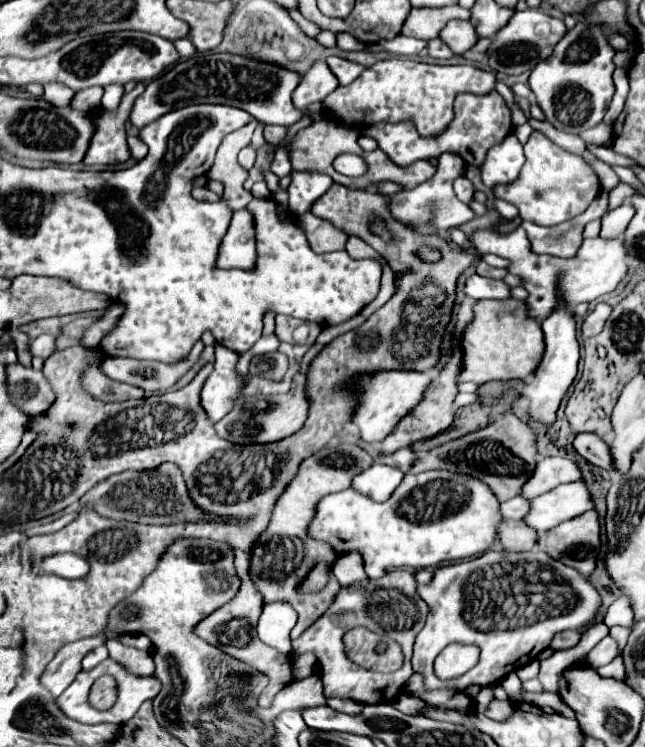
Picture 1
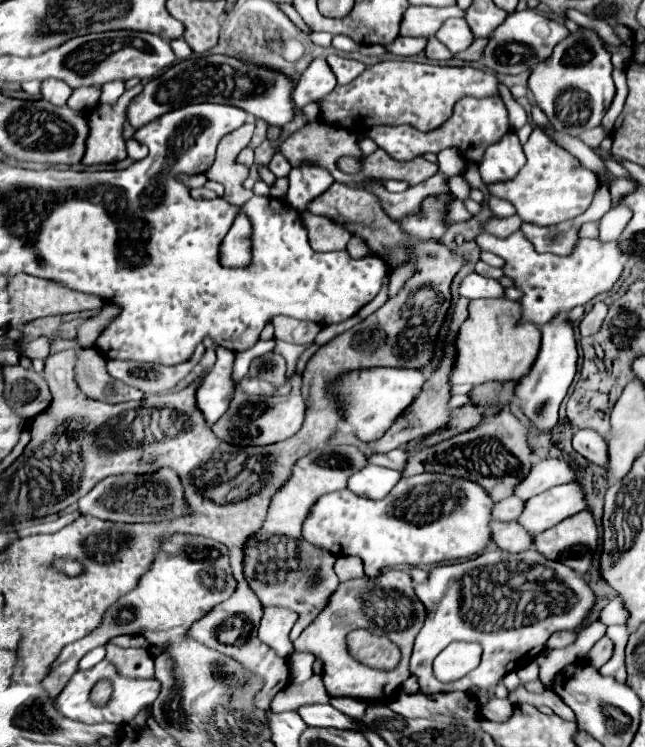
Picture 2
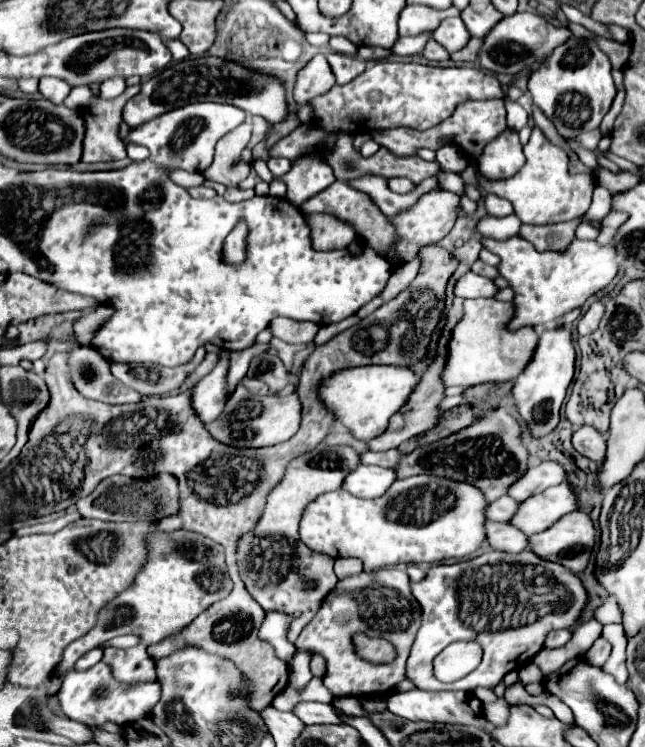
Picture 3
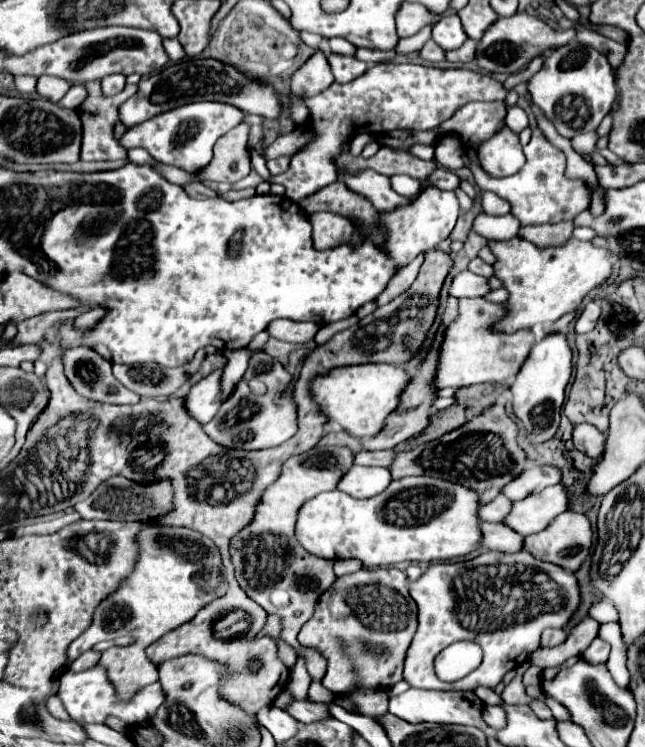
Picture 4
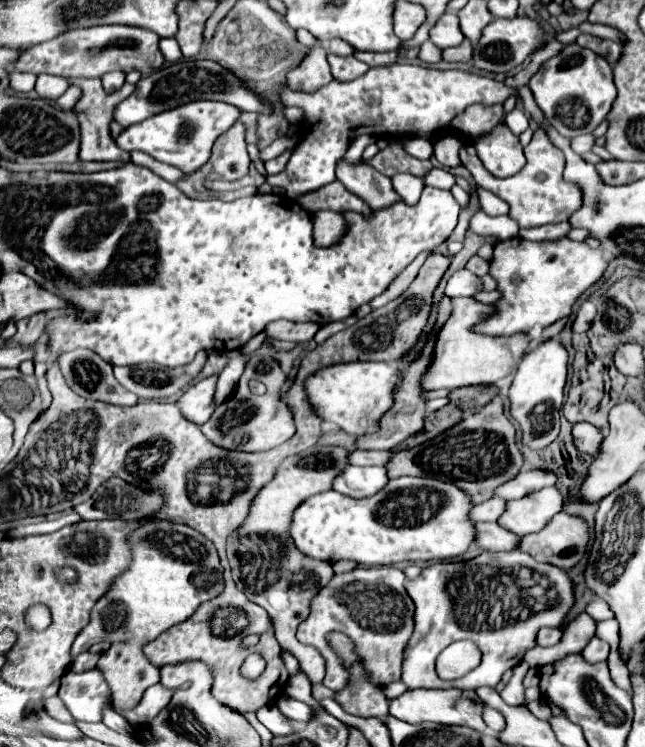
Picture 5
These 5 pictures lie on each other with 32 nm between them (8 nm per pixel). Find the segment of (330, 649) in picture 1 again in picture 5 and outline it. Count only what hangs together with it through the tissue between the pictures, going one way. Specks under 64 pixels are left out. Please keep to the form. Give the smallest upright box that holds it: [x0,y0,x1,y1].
[296,566,414,690]

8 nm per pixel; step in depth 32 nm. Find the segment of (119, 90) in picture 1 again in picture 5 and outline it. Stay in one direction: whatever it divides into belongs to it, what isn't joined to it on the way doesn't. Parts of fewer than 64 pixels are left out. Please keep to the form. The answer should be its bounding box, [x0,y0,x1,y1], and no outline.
[102,72,124,92]

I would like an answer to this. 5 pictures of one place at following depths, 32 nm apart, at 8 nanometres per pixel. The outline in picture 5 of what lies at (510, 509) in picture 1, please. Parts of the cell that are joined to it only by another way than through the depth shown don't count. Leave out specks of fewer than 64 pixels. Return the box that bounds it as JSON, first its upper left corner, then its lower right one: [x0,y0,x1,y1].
[470,500,506,522]

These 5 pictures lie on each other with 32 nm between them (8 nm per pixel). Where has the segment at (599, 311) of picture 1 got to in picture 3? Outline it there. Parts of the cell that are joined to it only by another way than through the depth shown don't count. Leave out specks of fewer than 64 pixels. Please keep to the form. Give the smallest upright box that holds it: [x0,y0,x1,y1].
[578,302,604,334]

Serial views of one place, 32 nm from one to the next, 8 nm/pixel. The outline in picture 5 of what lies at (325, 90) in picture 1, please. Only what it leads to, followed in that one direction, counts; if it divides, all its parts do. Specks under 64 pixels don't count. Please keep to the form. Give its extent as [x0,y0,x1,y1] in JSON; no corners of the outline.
[286,44,332,92]

